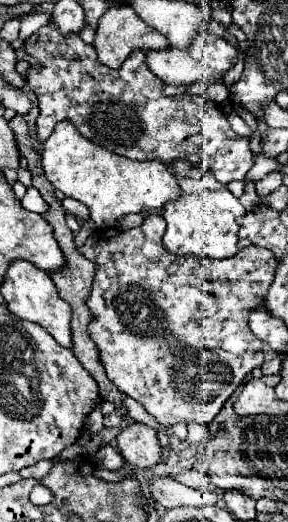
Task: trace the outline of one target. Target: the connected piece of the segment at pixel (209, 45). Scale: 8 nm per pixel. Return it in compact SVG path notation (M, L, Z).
M208 36L208 40L194 40L190 50L180 52L178 48L166 48L166 52L148 52L146 64L148 68L164 82L174 86L190 86L194 82L208 82L226 74L238 60L238 50L218 36Z

